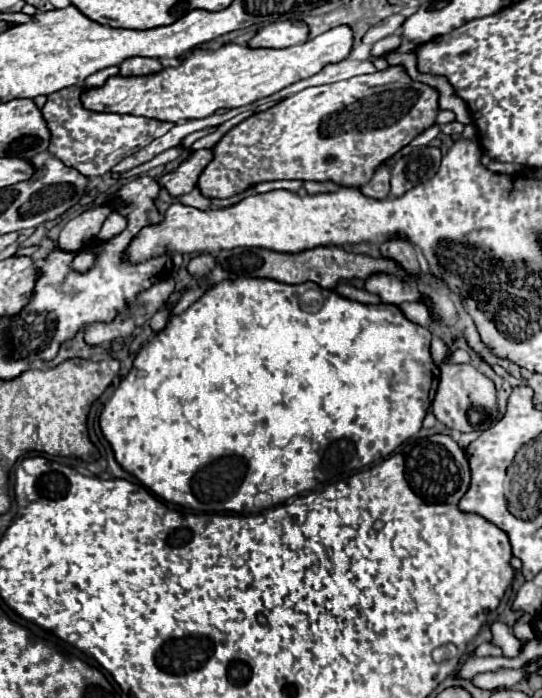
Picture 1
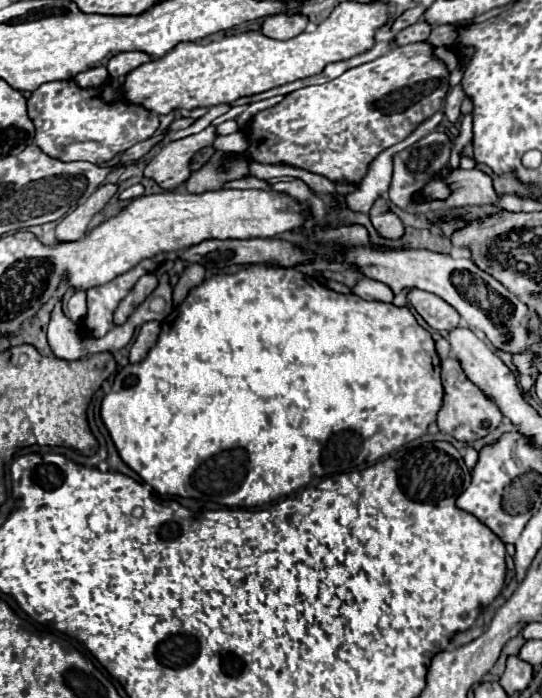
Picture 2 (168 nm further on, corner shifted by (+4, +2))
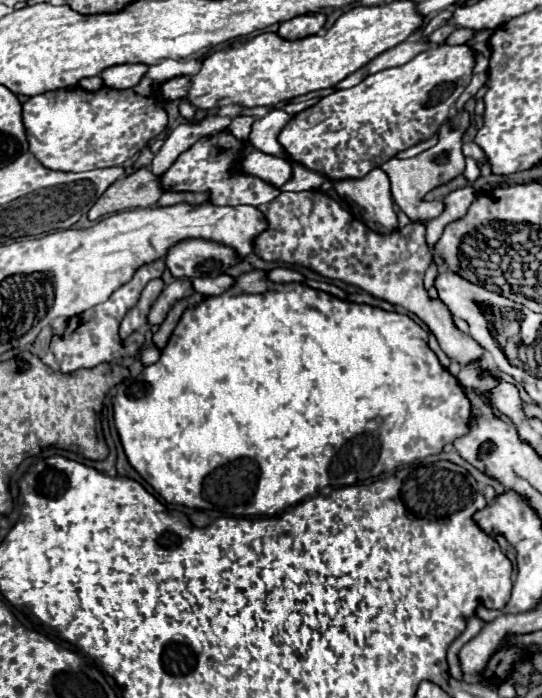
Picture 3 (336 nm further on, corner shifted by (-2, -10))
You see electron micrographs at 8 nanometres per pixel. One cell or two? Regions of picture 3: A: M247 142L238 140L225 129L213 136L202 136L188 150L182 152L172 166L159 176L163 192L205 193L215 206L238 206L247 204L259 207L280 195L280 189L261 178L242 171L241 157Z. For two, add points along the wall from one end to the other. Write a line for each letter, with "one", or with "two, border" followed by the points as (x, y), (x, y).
A: one

